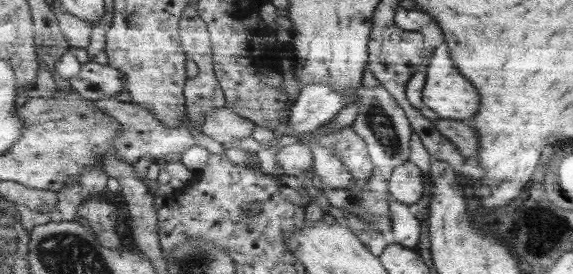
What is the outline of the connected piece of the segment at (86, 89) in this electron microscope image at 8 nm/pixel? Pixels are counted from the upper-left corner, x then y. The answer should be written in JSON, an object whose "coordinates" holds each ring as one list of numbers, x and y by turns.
{"coordinates":[[89,61,83,70,72,79,74,89,92,101,113,98,126,89,127,75,119,68]]}

